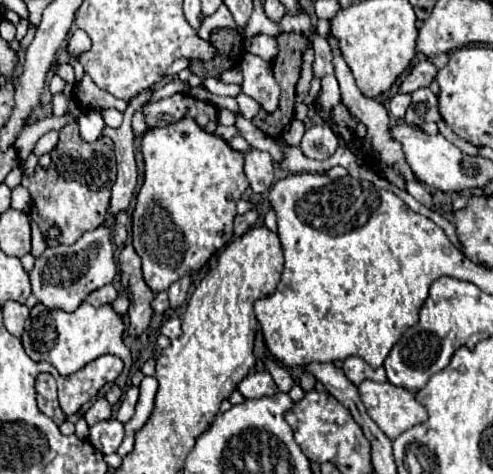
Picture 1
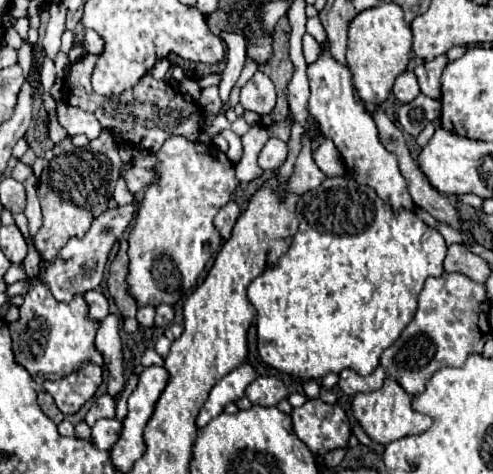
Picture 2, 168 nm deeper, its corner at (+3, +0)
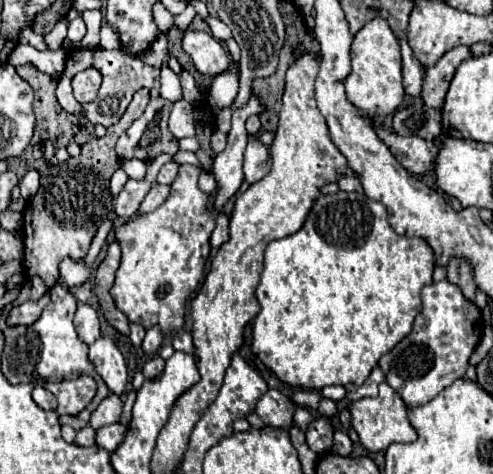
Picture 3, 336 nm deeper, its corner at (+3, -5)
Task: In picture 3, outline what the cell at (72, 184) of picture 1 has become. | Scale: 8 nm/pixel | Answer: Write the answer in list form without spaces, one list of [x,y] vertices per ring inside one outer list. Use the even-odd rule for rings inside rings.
[[[139,89],[119,123],[111,125],[103,137],[91,139],[83,145],[81,157],[71,157],[63,165],[45,165],[41,169],[41,189],[27,205],[25,213],[25,273],[29,277],[39,275],[47,287],[53,287],[59,279],[59,263],[65,257],[83,259],[91,245],[91,239],[99,225],[107,219],[109,203],[113,203],[109,191],[109,177],[121,167],[121,161],[115,153],[115,143],[119,135],[145,111],[149,103],[149,91]],[[29,225],[31,225],[31,245],[29,245]]]

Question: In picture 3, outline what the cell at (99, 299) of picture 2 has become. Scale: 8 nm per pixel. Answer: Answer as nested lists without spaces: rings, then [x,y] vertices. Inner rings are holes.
[[[79,305],[77,307],[77,313],[75,313],[75,331],[79,335],[79,339],[87,345],[95,343],[99,337],[101,337],[101,331],[99,331],[99,317],[97,317],[97,311],[91,307],[91,305]]]

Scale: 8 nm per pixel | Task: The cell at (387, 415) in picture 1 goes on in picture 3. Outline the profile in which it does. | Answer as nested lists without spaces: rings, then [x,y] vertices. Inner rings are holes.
[[[381,383],[379,395],[375,399],[359,399],[351,403],[349,411],[351,411],[351,427],[357,431],[359,443],[367,451],[377,453],[385,451],[391,443],[411,443],[417,439],[417,433],[407,419],[407,407],[403,399],[387,383]]]

